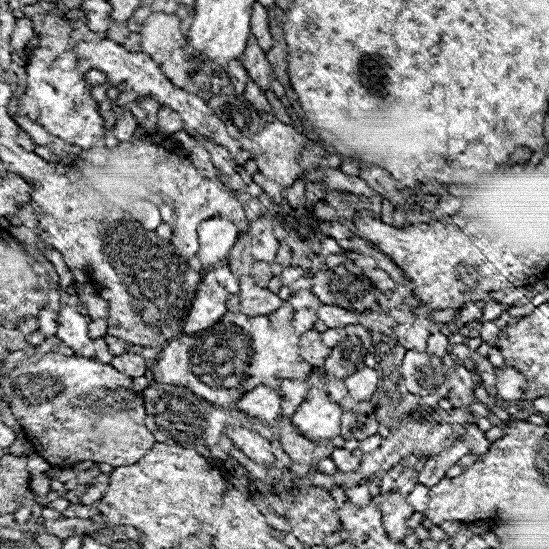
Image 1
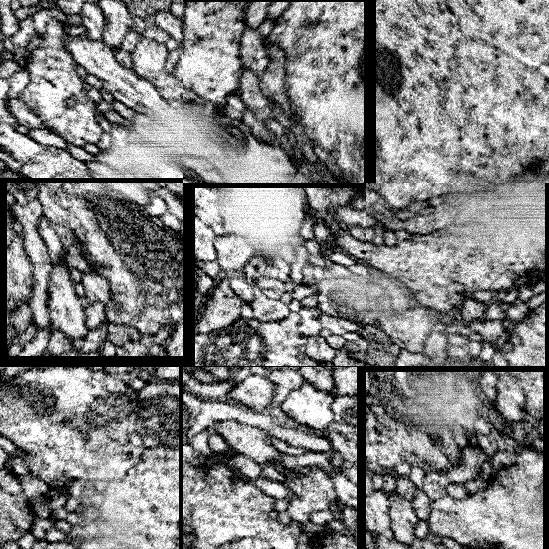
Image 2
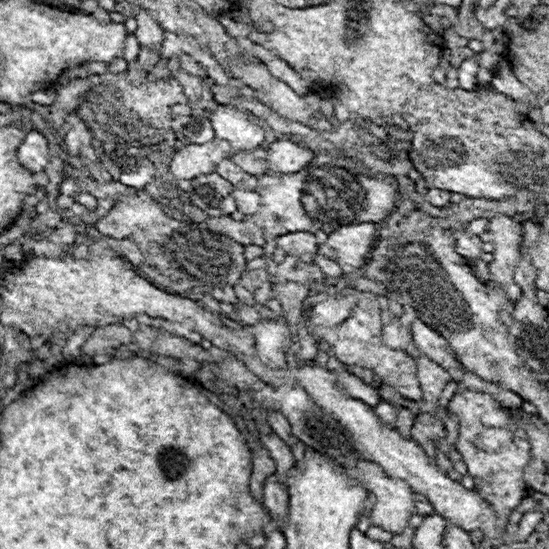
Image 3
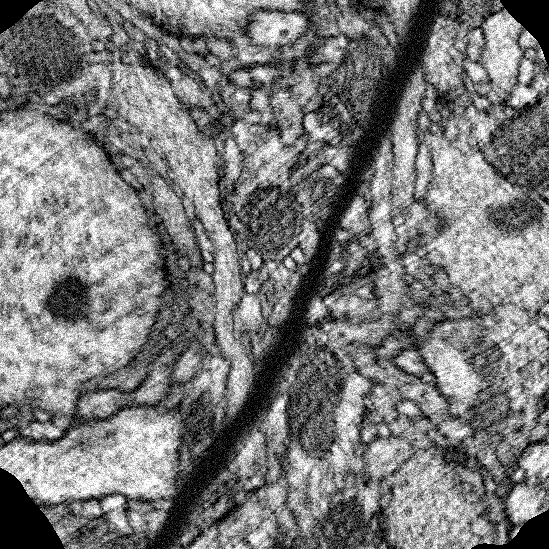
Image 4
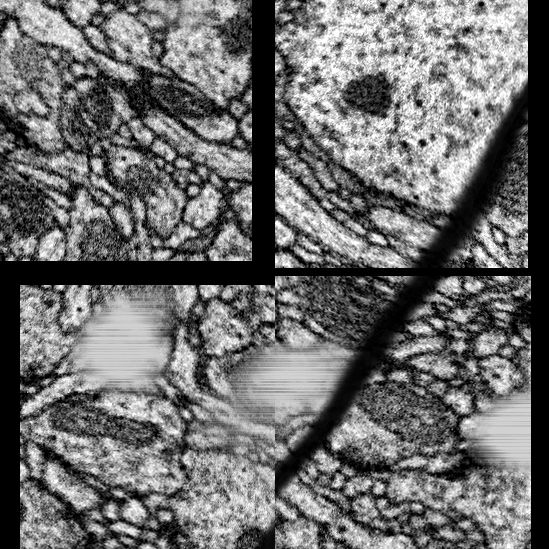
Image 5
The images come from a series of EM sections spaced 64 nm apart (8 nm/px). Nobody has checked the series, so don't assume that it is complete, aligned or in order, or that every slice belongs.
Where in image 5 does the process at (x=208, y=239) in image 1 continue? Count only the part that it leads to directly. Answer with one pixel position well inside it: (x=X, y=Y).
(x=202, y=211)

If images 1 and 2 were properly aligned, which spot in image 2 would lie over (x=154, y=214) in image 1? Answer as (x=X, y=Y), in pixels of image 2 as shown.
(x=159, y=203)

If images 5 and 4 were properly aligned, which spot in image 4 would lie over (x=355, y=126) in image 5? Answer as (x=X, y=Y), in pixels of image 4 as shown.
(x=114, y=293)

